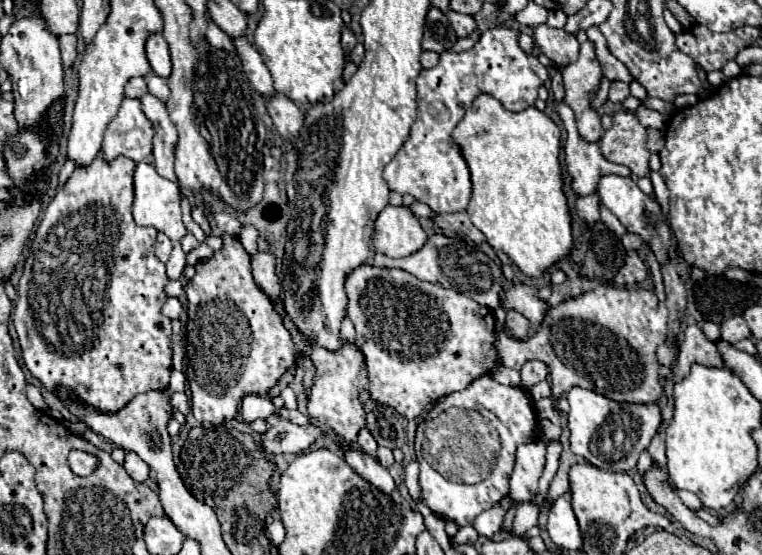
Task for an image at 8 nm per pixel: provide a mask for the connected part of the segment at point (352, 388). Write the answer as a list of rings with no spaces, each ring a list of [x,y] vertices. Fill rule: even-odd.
[[[342,339],[342,347],[336,351],[324,349],[312,341],[312,363],[316,367],[316,375],[312,379],[312,387],[308,393],[308,413],[320,425],[334,429],[346,441],[356,441],[358,431],[366,425],[364,407],[360,403],[360,391],[368,387],[368,371],[364,363],[362,351]]]

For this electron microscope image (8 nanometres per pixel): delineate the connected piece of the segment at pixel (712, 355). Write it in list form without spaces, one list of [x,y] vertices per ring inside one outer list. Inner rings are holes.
[[[690,325],[684,331],[684,343],[680,345],[680,355],[678,355],[678,365],[674,369],[674,377],[684,379],[690,373],[690,367],[694,363],[700,363],[704,367],[726,369],[720,349],[714,343],[710,343],[698,327]]]

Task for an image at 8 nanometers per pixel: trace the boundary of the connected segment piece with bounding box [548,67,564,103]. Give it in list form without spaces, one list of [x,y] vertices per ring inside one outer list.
[[[548,67],[550,69],[550,79],[552,79],[552,93],[554,93],[554,99],[560,103],[564,99],[564,85],[562,85],[562,75],[560,71],[556,71],[554,67]]]

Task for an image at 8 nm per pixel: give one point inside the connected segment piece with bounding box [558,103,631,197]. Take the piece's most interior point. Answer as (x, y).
(585, 164)

